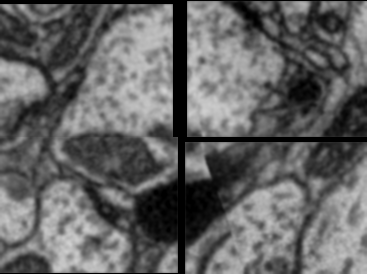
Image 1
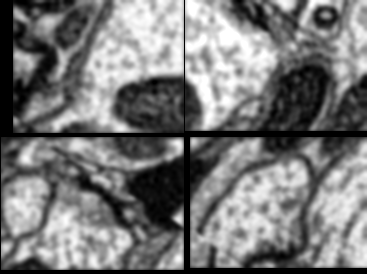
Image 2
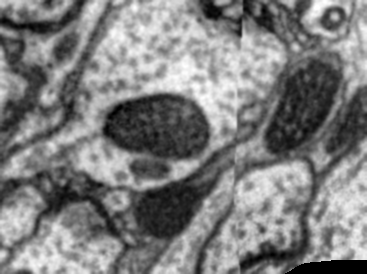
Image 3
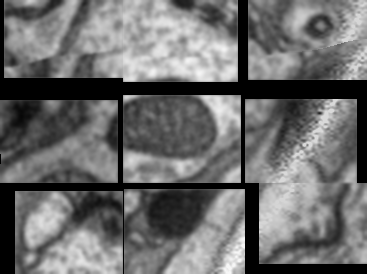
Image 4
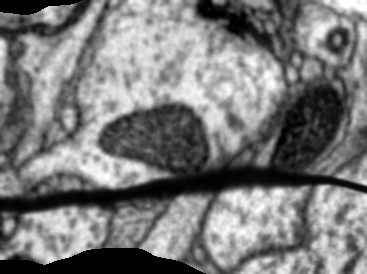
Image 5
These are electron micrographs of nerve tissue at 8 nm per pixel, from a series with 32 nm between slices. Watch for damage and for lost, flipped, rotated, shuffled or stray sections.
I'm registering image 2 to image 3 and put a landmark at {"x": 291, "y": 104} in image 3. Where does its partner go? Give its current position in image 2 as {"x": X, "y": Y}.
{"x": 284, "y": 102}

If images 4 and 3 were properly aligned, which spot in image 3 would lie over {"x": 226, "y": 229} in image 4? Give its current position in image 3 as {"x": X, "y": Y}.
{"x": 212, "y": 226}

